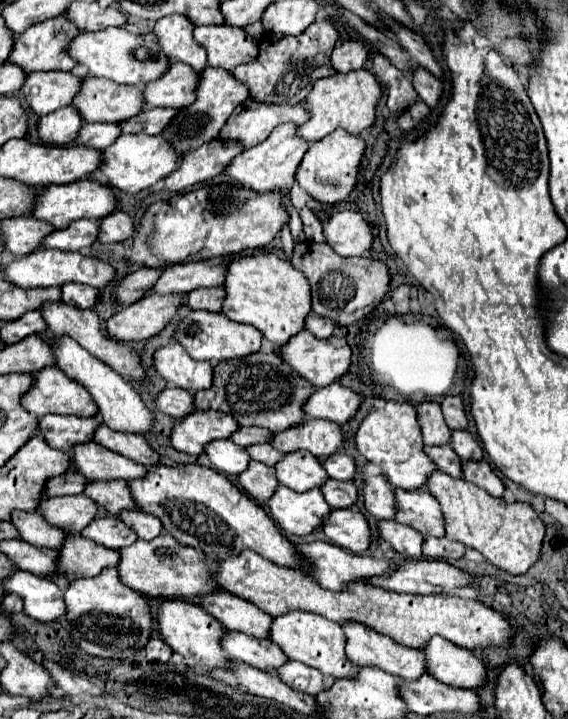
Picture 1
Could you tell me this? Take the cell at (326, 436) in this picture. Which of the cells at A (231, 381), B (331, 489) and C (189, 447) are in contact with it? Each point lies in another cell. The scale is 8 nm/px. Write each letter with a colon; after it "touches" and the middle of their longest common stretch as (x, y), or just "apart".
A: touches (290, 427)
B: apart
C: apart

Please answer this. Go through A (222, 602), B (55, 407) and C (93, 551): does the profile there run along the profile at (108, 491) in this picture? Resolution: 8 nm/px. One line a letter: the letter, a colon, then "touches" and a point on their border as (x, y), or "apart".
A: apart
B: apart
C: apart

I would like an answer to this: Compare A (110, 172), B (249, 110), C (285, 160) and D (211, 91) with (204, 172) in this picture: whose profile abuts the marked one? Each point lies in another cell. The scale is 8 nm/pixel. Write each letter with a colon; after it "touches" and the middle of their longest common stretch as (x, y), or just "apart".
A: touches (175, 170)
B: touches (234, 140)
C: touches (233, 160)
D: touches (201, 145)

